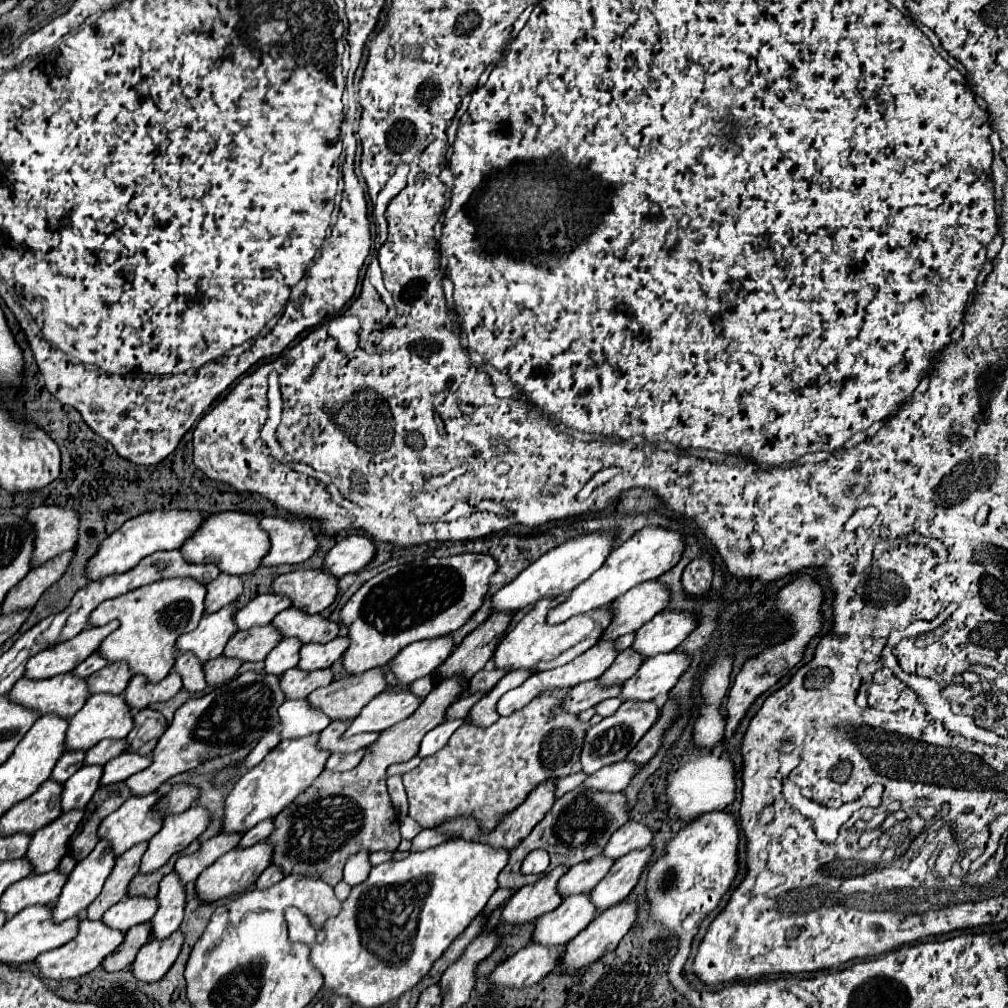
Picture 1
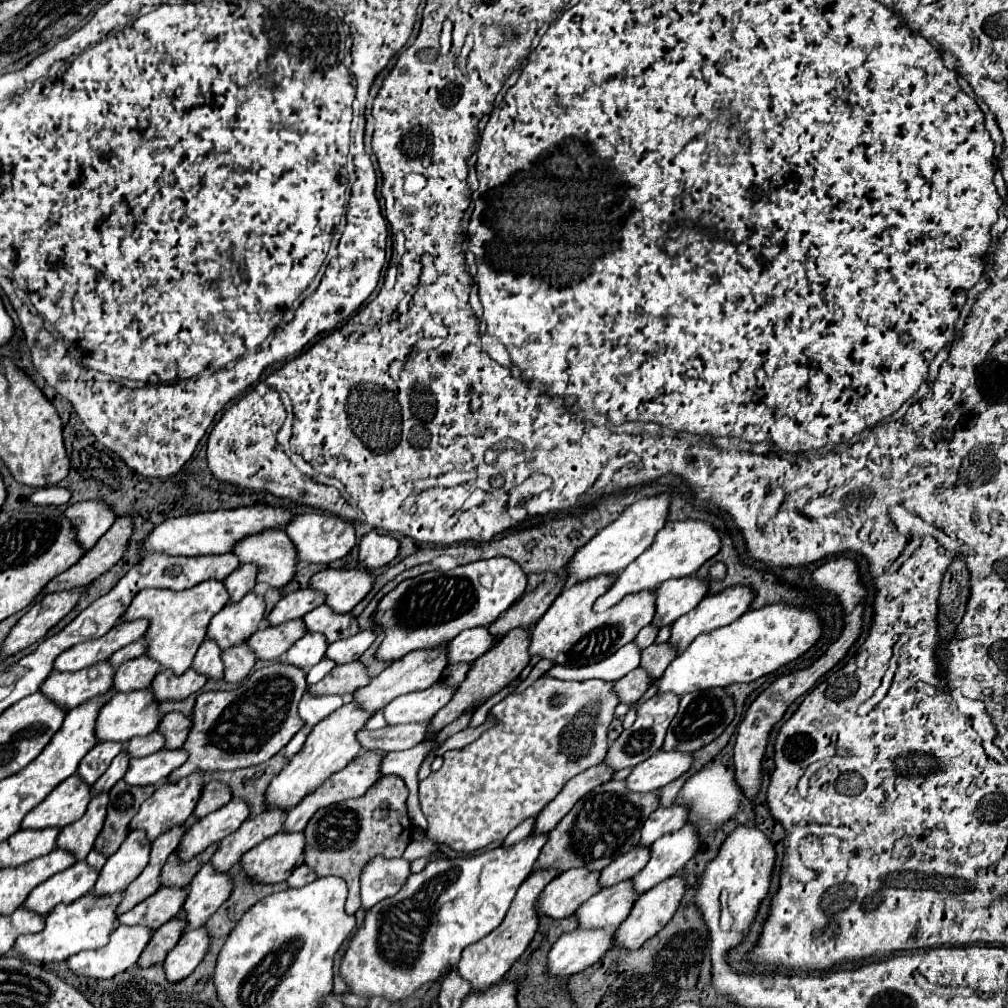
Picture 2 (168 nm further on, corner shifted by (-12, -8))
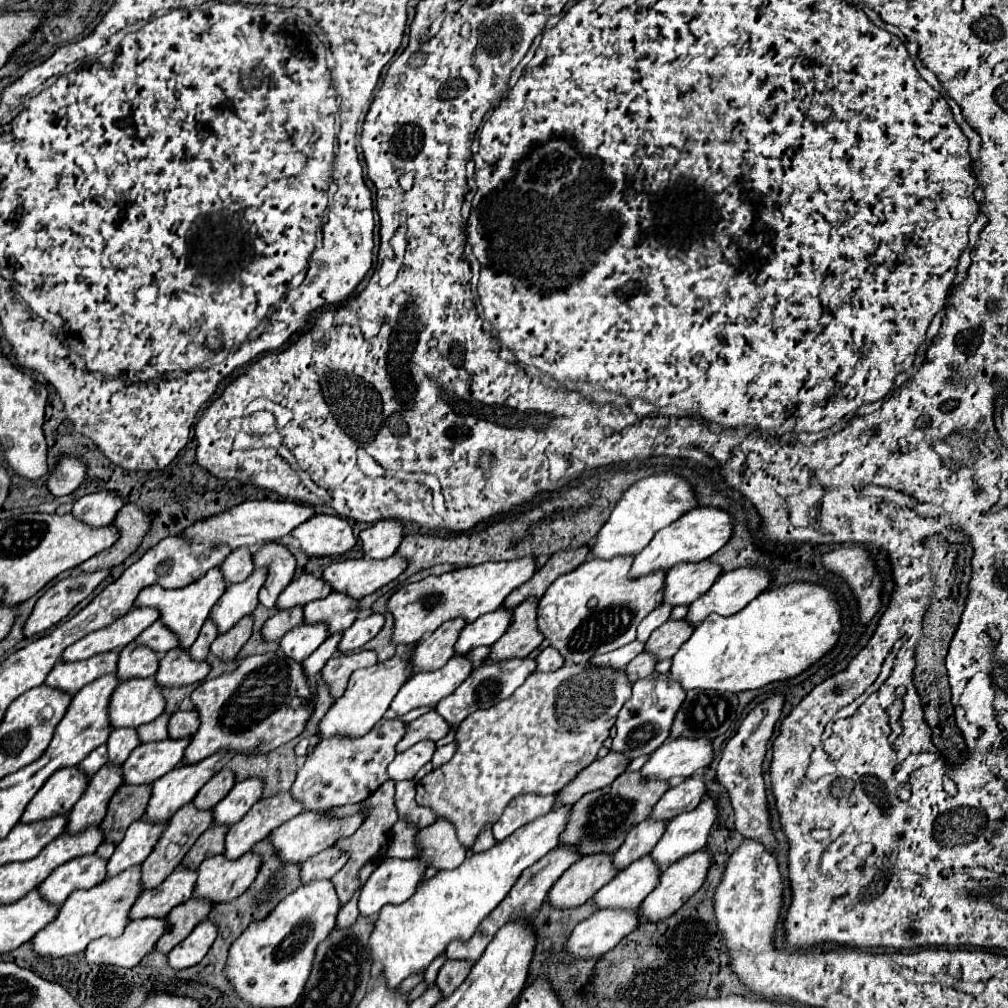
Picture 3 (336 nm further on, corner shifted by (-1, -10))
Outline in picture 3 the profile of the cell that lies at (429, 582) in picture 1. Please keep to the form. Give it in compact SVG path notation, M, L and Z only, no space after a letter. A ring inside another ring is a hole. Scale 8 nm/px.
M525 557L507 563L481 563L475 567L463 567L443 575L429 575L419 583L405 585L387 599L387 611L395 617L391 641L395 645L417 645L423 637L431 635L445 621L461 617L463 621L473 623L477 617L499 609L505 597L519 585L529 581L533 573L535 559Z

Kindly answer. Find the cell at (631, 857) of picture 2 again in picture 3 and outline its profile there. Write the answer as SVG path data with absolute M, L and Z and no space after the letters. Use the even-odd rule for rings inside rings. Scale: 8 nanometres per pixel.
M643 821L637 827L633 827L625 843L613 853L613 867L617 871L629 867L633 861L645 857L651 853L651 849L657 845L665 831L665 821Z

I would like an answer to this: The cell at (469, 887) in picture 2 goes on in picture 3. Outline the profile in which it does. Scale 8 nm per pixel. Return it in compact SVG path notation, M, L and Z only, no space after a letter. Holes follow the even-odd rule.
M569 807L549 811L547 815L523 825L507 839L495 843L483 853L467 857L457 869L439 871L431 879L419 881L417 893L401 905L385 905L369 937L369 959L381 967L389 989L409 975L425 973L431 961L445 953L451 941L469 941L481 921L505 899L523 869L537 863L557 847L561 829L569 817Z

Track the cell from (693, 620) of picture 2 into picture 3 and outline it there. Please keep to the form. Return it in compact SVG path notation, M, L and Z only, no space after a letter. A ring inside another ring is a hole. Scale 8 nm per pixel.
M741 567L729 573L723 573L713 587L689 605L685 621L693 627L701 625L711 613L733 615L741 611L749 601L767 589L771 575L757 567Z

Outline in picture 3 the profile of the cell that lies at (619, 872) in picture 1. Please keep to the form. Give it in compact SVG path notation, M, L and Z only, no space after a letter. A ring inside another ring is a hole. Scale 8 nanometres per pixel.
M703 799L693 811L681 813L667 823L659 843L651 851L651 859L659 869L667 869L687 853L695 853L707 845L711 825L715 821L715 801Z

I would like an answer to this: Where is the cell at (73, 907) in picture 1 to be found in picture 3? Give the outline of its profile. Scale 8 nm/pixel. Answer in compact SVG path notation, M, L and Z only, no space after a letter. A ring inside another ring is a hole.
M135 821L127 833L125 839L115 847L115 853L111 855L107 863L107 877L119 875L121 871L141 865L147 855L151 853L153 845L157 843L161 831L165 829L163 823L149 823L149 821Z

